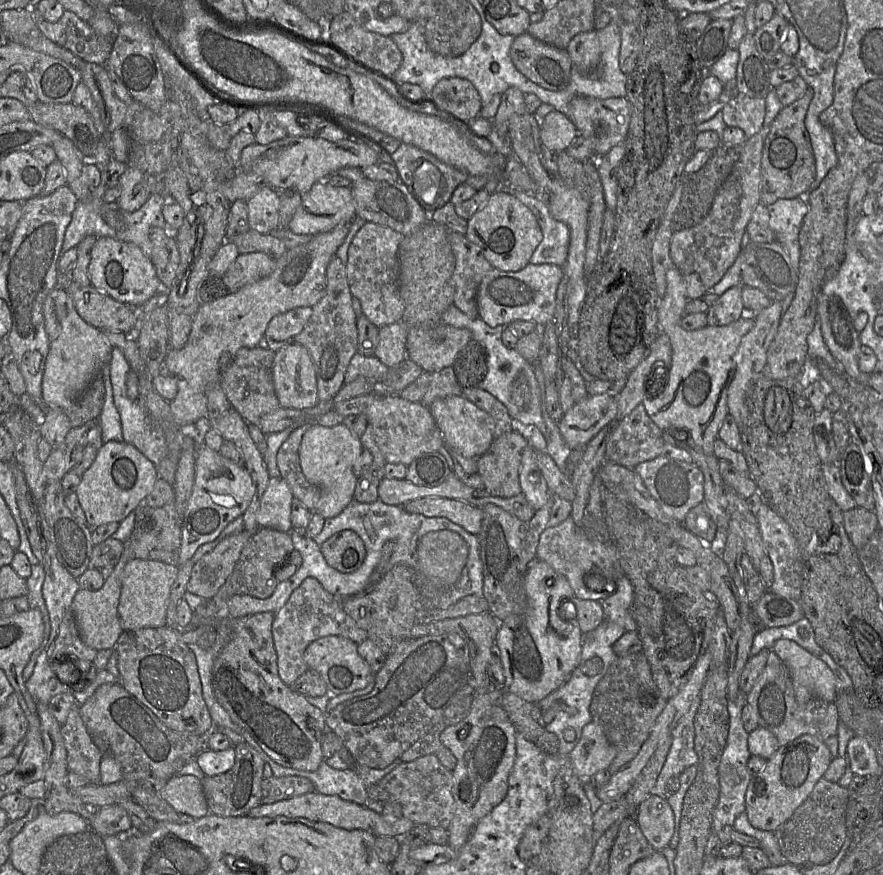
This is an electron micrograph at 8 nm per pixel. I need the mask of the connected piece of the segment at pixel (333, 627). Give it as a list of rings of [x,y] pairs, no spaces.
[[[313,577],[306,578],[292,592],[286,604],[275,613],[272,635],[277,654],[278,673],[288,686],[309,669],[303,655],[307,646],[314,640],[324,636],[342,636],[360,644],[368,639],[367,632],[344,611],[341,598],[326,591]]]

